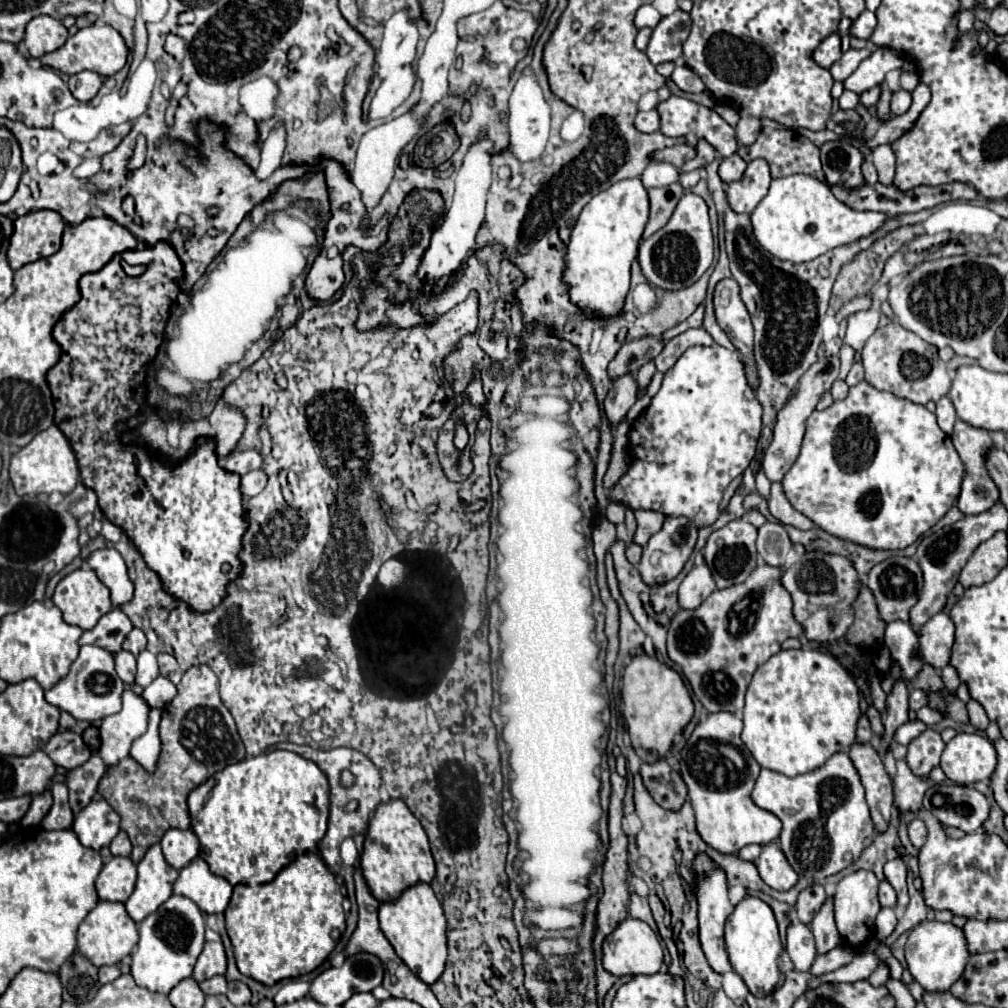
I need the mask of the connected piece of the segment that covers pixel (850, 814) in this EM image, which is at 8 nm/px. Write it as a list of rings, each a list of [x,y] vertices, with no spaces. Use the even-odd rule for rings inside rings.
[[[838,752],[814,772],[794,778],[764,768],[756,780],[752,800],[758,808],[768,810],[782,820],[780,850],[798,876],[824,880],[838,874],[858,860],[876,836],[876,832],[872,832],[864,786],[846,752]]]

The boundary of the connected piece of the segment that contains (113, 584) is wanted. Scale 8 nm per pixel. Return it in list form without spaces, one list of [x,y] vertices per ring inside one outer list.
[[[104,548],[92,552],[86,564],[98,574],[98,578],[108,586],[110,600],[114,608],[128,604],[134,598],[134,584],[128,576],[126,562],[114,548]]]

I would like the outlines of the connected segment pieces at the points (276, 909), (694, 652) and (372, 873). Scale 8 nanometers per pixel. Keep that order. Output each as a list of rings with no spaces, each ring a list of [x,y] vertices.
[[[308,852],[290,862],[272,882],[268,884],[240,884],[234,886],[232,900],[226,908],[226,930],[234,946],[238,970],[244,976],[250,976],[266,986],[274,986],[280,980],[298,978],[316,970],[334,950],[334,940],[330,932],[346,928],[345,911],[342,908],[340,886],[334,880],[334,874],[328,870],[318,854]]]
[[[760,564],[746,584],[728,588],[726,592],[714,590],[696,610],[678,610],[668,628],[668,656],[680,664],[688,678],[694,696],[704,704],[708,712],[732,712],[742,714],[744,694],[752,680],[752,674],[760,664],[780,652],[780,644],[786,638],[800,638],[802,628],[792,616],[792,598],[780,584],[780,568]]]
[[[390,800],[376,808],[364,840],[360,866],[372,896],[382,904],[396,902],[410,886],[420,882],[430,884],[434,880],[436,864],[428,846],[428,836],[402,800]]]

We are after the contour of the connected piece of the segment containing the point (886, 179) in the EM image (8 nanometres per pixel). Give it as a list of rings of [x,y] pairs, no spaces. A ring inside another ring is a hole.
[[[882,144],[882,146],[876,146],[872,150],[872,162],[878,170],[878,176],[880,176],[880,182],[890,186],[894,182],[894,174],[896,174],[896,156],[894,156],[894,150],[890,144]]]

